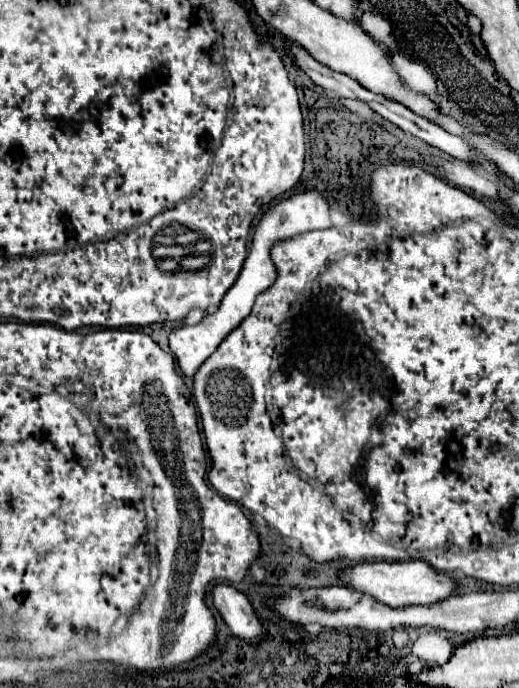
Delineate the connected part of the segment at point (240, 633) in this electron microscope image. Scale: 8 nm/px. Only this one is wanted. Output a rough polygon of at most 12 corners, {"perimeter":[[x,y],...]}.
{"perimeter":[[212,585],[212,603],[236,637],[258,643],[264,627],[248,597]]}

